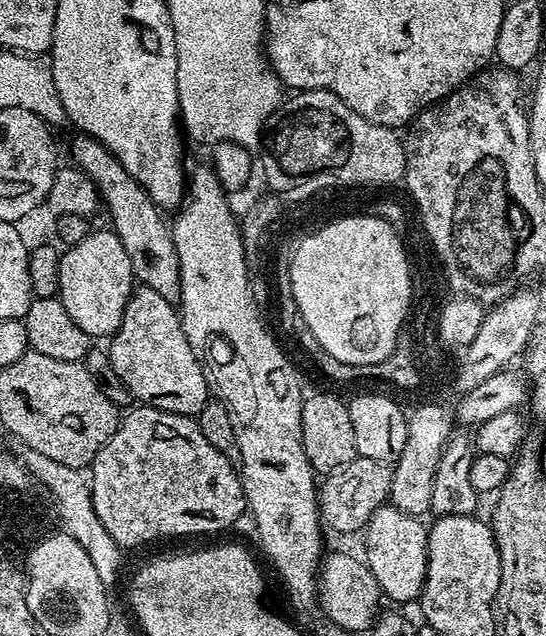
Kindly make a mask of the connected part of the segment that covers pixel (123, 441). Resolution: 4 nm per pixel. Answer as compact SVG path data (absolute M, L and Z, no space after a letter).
M133 406L121 418L110 441L106 441L94 457L91 471L94 513L106 527L106 533L110 533L122 549L140 547L171 535L208 535L211 531L224 531L246 511L244 484L237 468L202 437L199 422L186 415L159 411L157 407Z

